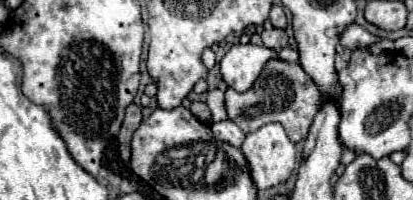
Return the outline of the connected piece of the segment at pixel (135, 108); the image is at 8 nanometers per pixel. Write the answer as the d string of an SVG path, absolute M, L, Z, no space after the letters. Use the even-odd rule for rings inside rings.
M130 104L126 108L126 116L124 116L122 128L118 132L118 150L120 150L120 156L122 156L124 162L130 160L130 138L136 132L136 128L140 126L140 122L142 122L140 106L138 104Z

